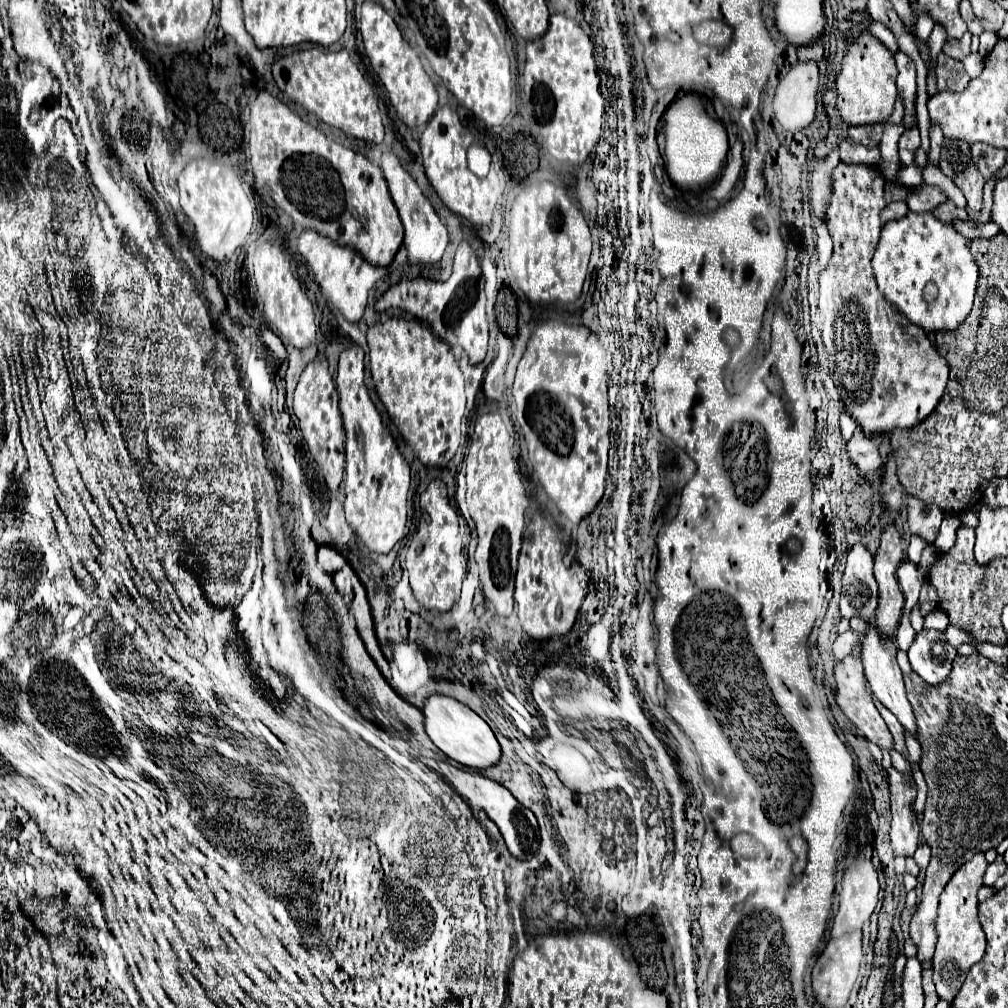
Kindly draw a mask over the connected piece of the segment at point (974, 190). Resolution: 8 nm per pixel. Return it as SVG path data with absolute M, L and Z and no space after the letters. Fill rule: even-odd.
M945 139L941 145L941 171L963 191L967 205L979 213L983 207L983 175L971 161L971 147L965 141Z

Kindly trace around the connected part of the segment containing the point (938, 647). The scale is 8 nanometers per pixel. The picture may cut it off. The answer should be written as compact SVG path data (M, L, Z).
M919 631L909 649L913 671L929 685L939 685L949 677L955 657L957 651L945 641L941 631Z

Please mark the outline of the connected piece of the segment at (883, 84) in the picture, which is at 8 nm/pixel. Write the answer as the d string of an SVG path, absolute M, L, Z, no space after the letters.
M871 33L859 35L855 43L849 45L835 81L837 109L841 113L841 119L849 125L869 125L887 121L893 111L893 103L897 99L895 79L897 67L893 53Z

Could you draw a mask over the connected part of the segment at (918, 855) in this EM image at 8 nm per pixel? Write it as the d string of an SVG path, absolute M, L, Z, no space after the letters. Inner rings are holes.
M923 843L917 851L915 851L915 855L913 855L913 859L915 859L915 863L919 865L919 869L921 869L921 875L923 875L923 871L927 869L927 865L929 865L929 857L931 857L931 849L927 849L927 845Z

